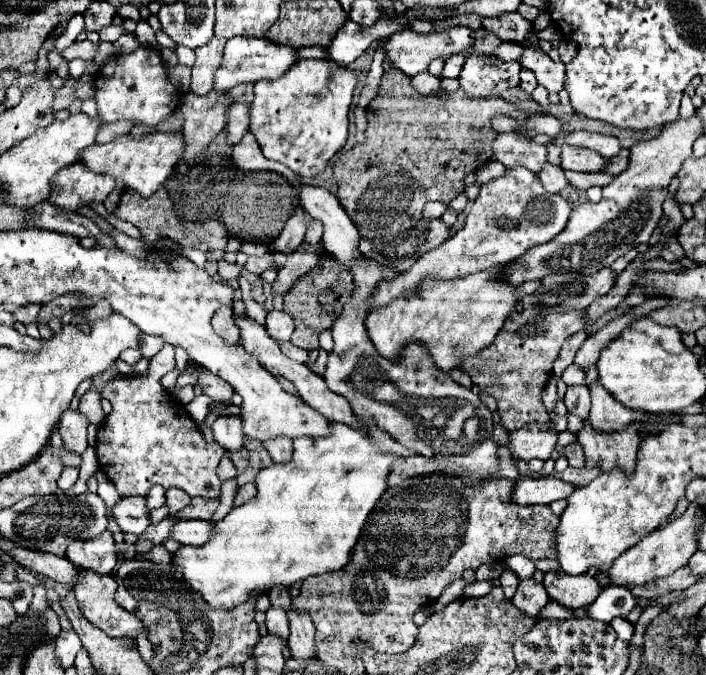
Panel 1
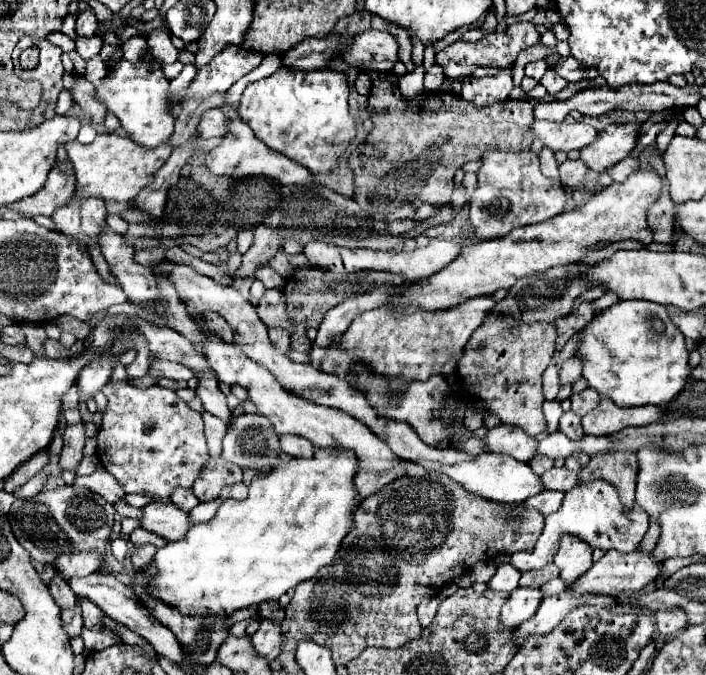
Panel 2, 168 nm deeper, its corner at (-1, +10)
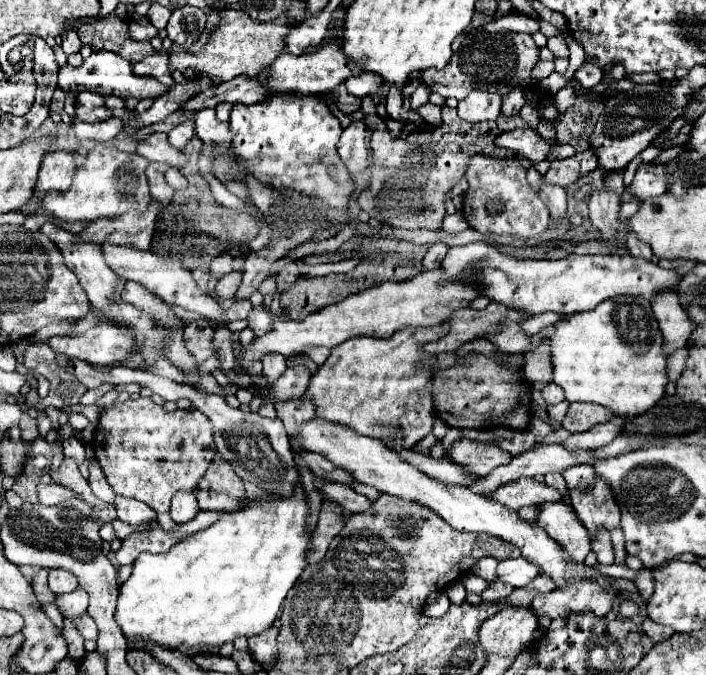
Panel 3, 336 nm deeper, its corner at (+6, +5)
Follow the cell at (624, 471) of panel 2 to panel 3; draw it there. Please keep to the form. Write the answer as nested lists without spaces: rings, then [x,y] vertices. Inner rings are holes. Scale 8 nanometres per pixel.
[[[596,479],[590,491],[570,491],[570,505],[574,507],[578,519],[590,531],[590,537],[596,537],[600,529],[610,531],[612,547],[614,547],[614,563],[626,565],[626,549],[624,549],[624,535],[620,529],[620,509],[614,501],[610,487]]]

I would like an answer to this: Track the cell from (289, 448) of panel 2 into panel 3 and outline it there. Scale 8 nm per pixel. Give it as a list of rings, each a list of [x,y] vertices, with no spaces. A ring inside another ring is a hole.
[[[304,451],[300,457],[312,469],[312,473],[318,475],[318,477],[324,477],[324,479],[330,479],[330,481],[336,481],[336,483],[344,483],[344,485],[350,485],[350,487],[356,483],[354,477],[346,469],[330,463],[324,455]]]

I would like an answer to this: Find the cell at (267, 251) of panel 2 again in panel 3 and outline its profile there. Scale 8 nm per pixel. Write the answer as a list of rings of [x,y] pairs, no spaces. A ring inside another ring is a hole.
[[[228,273],[224,275],[218,285],[216,285],[216,297],[220,299],[232,299],[238,285],[240,285],[240,279],[242,279],[242,273]]]

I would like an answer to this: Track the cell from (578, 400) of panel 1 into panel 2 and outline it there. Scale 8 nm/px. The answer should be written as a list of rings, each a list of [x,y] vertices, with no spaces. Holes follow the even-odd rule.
[[[585,388],[579,394],[571,394],[570,400],[571,410],[575,414],[579,414],[579,416],[585,416],[587,412],[591,412],[599,404],[599,394],[593,392],[593,390],[589,390],[589,388]]]

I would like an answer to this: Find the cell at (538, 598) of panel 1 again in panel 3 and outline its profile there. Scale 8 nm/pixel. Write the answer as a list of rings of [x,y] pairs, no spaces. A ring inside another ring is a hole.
[[[508,607],[482,623],[478,639],[488,655],[516,657],[532,641],[536,627],[538,619],[528,607]]]

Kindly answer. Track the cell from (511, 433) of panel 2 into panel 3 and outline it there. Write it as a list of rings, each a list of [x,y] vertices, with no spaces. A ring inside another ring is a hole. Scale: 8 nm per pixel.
[[[456,439],[448,449],[444,449],[444,457],[452,463],[462,465],[472,475],[488,475],[492,469],[512,459],[512,455],[502,451],[500,447],[468,439]]]

